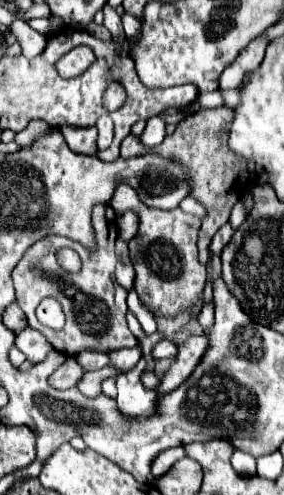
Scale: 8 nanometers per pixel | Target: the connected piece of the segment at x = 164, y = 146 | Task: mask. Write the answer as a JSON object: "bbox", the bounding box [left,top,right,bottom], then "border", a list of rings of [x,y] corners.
{"bbox":[120,107,248,263],"border":[[[214,107],[214,109],[200,109],[192,115],[186,115],[178,125],[176,131],[156,147],[144,147],[138,137],[128,135],[122,141],[120,147],[120,157],[138,157],[146,153],[158,153],[166,159],[176,159],[186,167],[188,171],[188,183],[190,183],[190,197],[194,197],[204,209],[206,215],[202,217],[202,229],[198,235],[198,253],[200,253],[200,263],[208,263],[208,243],[214,237],[214,233],[228,221],[232,207],[240,199],[242,191],[248,185],[248,167],[246,161],[228,149],[228,133],[230,133],[230,119],[232,111],[230,107]]]}

